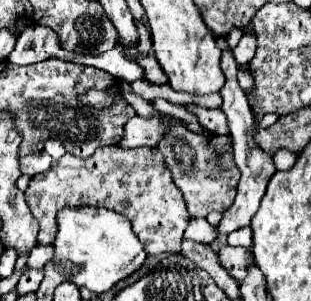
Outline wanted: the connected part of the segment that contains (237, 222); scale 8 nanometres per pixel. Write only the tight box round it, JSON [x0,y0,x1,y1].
[216,37,274,239]

